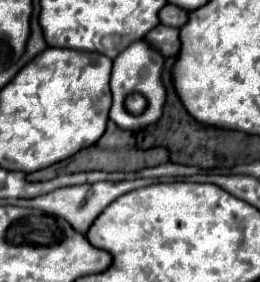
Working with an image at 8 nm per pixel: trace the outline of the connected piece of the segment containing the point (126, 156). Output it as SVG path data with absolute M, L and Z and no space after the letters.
M112 121L108 123L106 127L106 133L98 139L98 143L94 147L88 147L88 149L82 149L80 153L76 153L74 157L66 159L66 161L60 161L52 167L46 167L42 171L36 171L36 173L30 173L28 179L30 181L44 181L44 179L54 179L56 175L62 175L62 173L76 173L76 171L140 171L144 167L154 167L154 165L162 165L162 163L168 163L168 149L164 147L156 147L156 149L148 149L148 151L140 151L132 145L132 137L128 139L128 131L122 131L118 129Z

